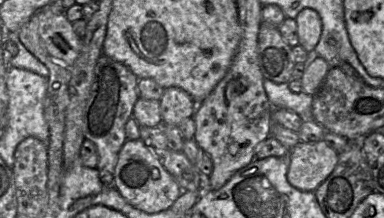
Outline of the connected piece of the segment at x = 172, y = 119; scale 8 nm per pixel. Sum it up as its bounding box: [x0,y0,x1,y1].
[160,87,197,126]

